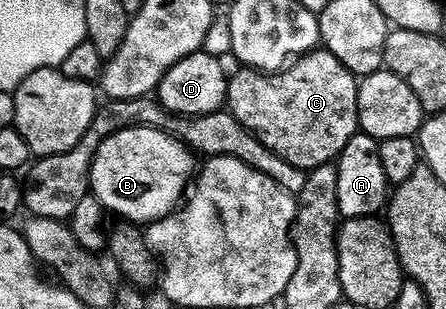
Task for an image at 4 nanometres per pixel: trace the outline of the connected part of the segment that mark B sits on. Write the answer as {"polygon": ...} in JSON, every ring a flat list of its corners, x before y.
{"polygon":[[124,127,98,143,90,166,89,186,105,210,112,210,136,225,153,223,177,208,178,197,195,174,194,159,195,154,185,143,162,130]]}

